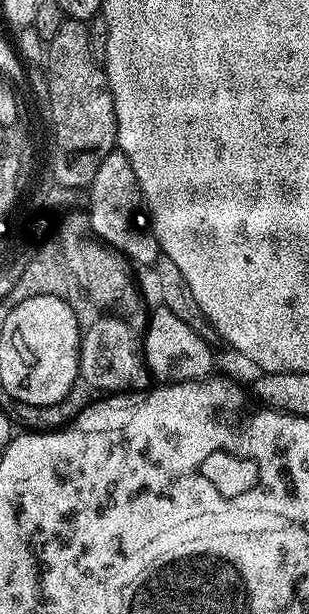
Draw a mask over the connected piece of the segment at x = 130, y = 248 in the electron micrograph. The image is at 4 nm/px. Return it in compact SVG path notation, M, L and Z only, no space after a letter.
M120 150L107 154L99 163L92 184L88 185L88 192L87 215L95 235L110 244L116 252L125 255L126 260L134 265L156 265L159 255L157 239L151 234L149 214L143 203L141 187L127 154L123 154Z

